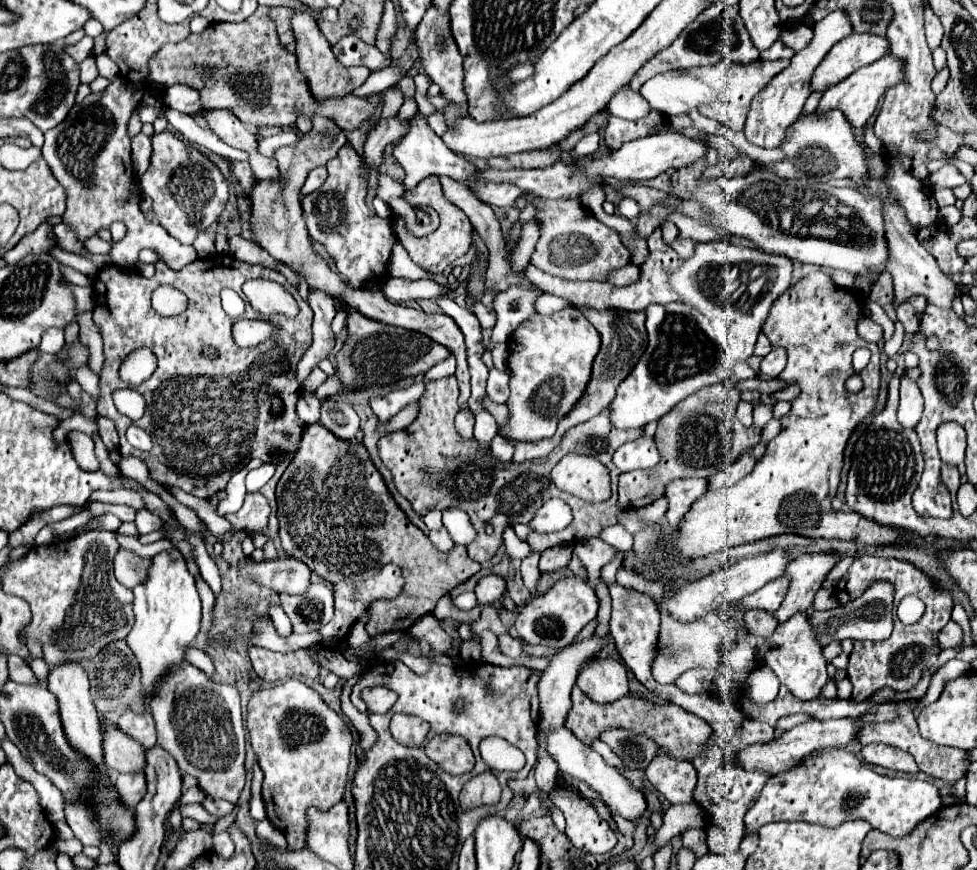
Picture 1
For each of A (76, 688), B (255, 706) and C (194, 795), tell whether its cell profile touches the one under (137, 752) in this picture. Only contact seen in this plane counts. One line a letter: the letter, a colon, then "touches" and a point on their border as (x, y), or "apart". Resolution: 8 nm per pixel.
A: touches (102, 745)
B: apart
C: apart

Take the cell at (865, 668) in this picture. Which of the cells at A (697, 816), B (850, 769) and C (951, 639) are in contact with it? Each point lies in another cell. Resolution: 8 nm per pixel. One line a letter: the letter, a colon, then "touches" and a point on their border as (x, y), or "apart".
A: apart
B: apart
C: touches (939, 633)

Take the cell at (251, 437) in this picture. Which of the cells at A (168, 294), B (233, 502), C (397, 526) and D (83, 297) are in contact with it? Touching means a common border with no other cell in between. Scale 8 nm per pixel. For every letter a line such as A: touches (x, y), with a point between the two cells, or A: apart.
A: touches (175, 288)
B: touches (243, 467)
C: touches (300, 437)
D: touches (94, 299)

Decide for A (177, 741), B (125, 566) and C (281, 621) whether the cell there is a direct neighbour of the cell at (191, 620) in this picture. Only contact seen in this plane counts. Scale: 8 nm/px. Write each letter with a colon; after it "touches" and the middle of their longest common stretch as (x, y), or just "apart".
A: touches (162, 679)
B: touches (146, 575)
C: apart

